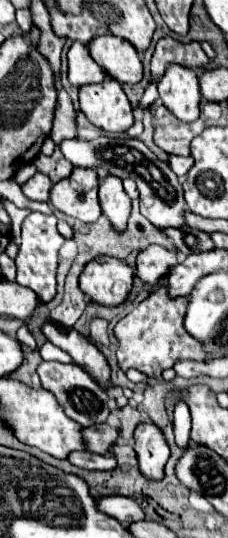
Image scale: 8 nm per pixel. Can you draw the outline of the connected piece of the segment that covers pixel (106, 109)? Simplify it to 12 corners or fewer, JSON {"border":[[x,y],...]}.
{"border":[[112,77],[80,87],[80,109],[90,123],[126,133],[132,105]]}

